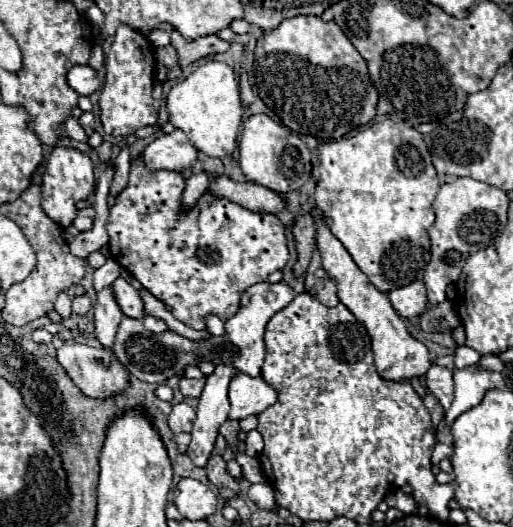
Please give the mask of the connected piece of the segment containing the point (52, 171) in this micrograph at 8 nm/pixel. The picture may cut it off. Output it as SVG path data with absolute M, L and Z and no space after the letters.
M54 146L54 150L50 152L48 160L46 160L46 168L42 174L42 210L46 212L48 218L52 218L58 226L68 228L76 216L76 204L80 200L86 200L92 192L94 192L94 162L90 160L90 156L86 156L84 152L76 150L76 148L68 148L68 146Z

